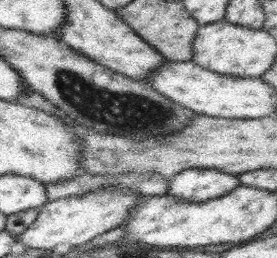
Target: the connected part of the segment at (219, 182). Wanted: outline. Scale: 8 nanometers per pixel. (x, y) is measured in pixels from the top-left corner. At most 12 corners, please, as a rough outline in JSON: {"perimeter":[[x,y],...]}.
{"perimeter":[[189,168],[168,179],[168,195],[202,202],[242,186],[238,175]]}

